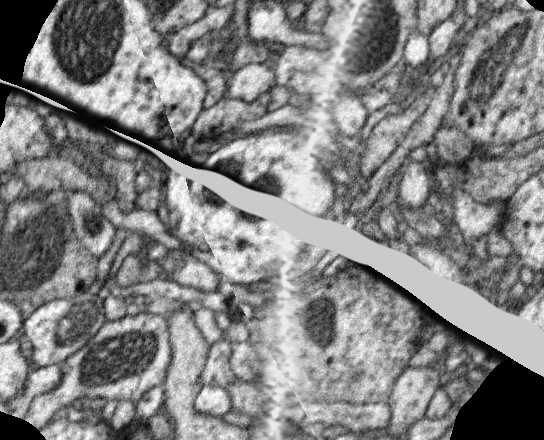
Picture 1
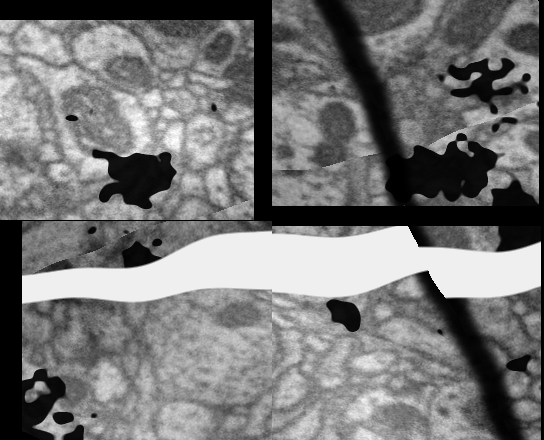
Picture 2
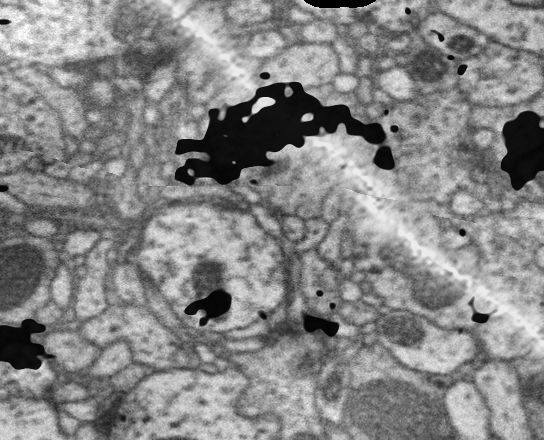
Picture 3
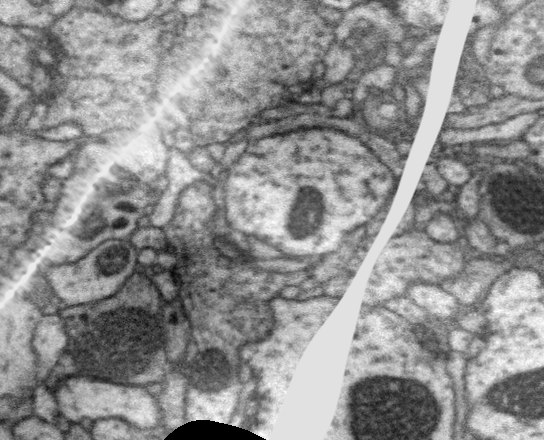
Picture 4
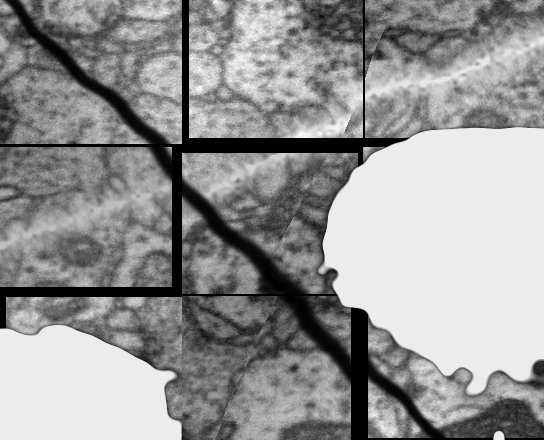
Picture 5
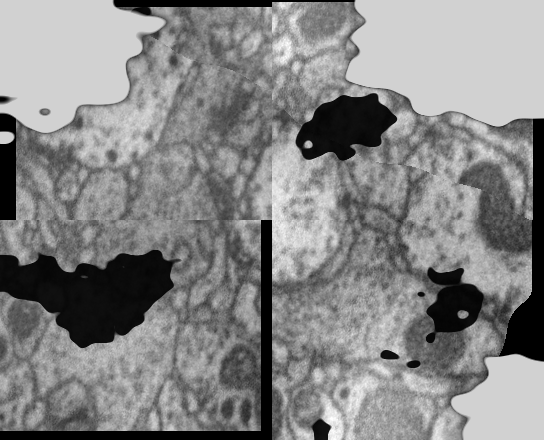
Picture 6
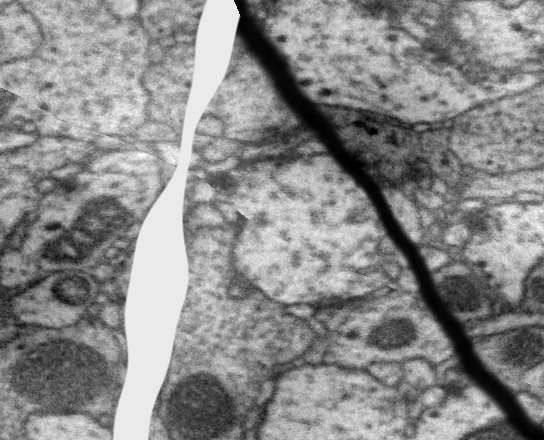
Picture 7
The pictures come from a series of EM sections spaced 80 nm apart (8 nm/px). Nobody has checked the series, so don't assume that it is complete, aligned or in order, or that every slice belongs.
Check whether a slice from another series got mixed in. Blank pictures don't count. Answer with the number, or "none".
none

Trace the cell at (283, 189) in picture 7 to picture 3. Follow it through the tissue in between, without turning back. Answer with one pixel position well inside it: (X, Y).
(219, 270)

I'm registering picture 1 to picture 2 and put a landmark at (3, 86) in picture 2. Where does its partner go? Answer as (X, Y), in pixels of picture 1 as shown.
(55, 434)

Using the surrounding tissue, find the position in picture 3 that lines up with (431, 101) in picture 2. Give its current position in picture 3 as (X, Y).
(75, 385)

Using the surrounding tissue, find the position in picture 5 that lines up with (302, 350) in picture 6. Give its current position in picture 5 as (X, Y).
(140, 319)

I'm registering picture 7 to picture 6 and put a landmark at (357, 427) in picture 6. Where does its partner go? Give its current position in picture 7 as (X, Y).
(65, 340)

